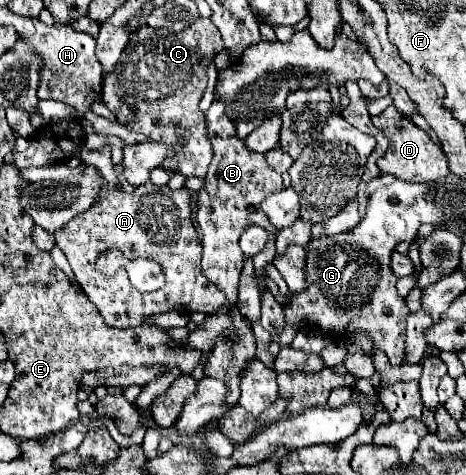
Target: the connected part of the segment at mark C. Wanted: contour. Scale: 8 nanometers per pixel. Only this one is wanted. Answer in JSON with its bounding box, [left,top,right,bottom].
[101,17,223,177]

